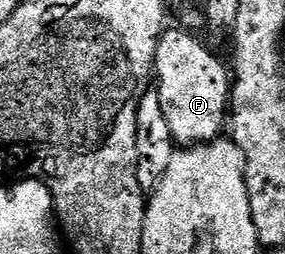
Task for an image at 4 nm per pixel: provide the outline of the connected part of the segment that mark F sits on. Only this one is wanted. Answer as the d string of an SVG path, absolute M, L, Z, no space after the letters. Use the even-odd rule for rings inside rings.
M164 29L157 44L154 81L157 83L165 124L180 147L213 142L224 133L229 118L232 75L203 43L183 30Z

